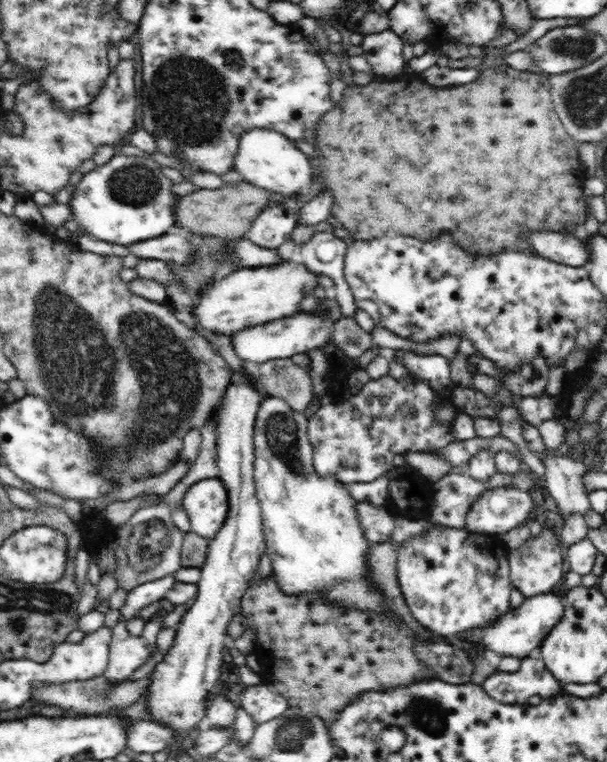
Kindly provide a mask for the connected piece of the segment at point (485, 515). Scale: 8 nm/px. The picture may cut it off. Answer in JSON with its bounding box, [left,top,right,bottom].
[465,487,537,537]

